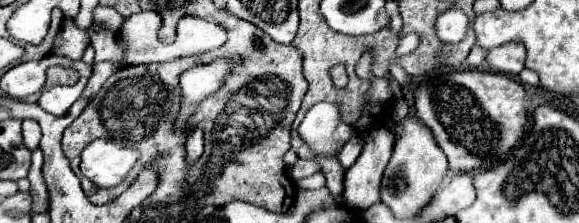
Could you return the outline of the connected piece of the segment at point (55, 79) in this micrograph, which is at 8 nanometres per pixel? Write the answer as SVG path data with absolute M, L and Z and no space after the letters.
M54 66L47 70L47 78L44 89L49 89L55 85L74 85L79 76L70 76L65 74L65 68Z

